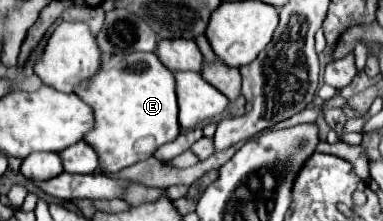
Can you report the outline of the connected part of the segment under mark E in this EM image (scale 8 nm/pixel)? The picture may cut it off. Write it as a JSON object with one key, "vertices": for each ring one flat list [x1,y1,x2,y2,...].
{"vertices":[[155,53,113,55,103,59,97,75,79,83,75,95,93,107,95,125,83,139,95,149,103,171,117,173,137,161,145,161,161,145,175,141,179,135,175,77]]}

